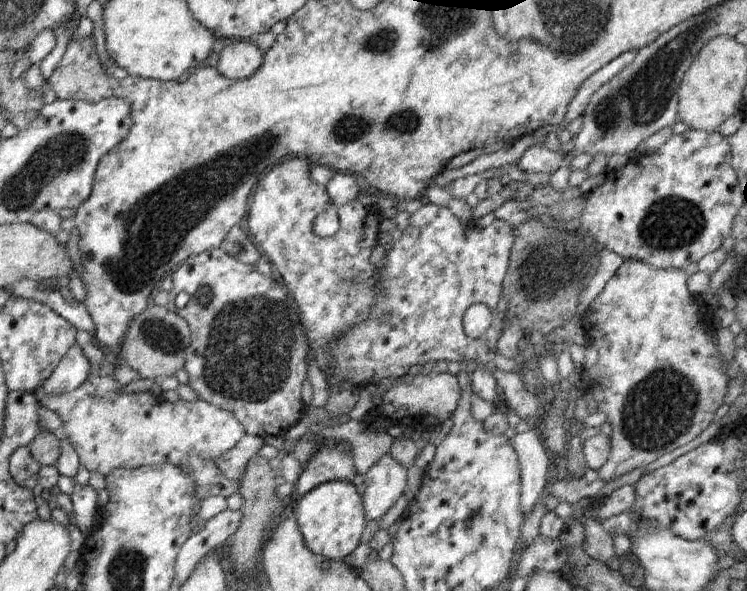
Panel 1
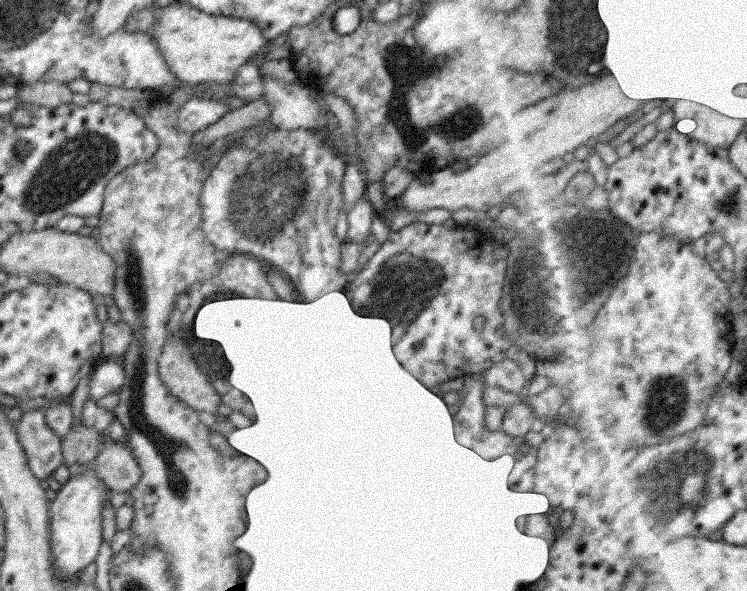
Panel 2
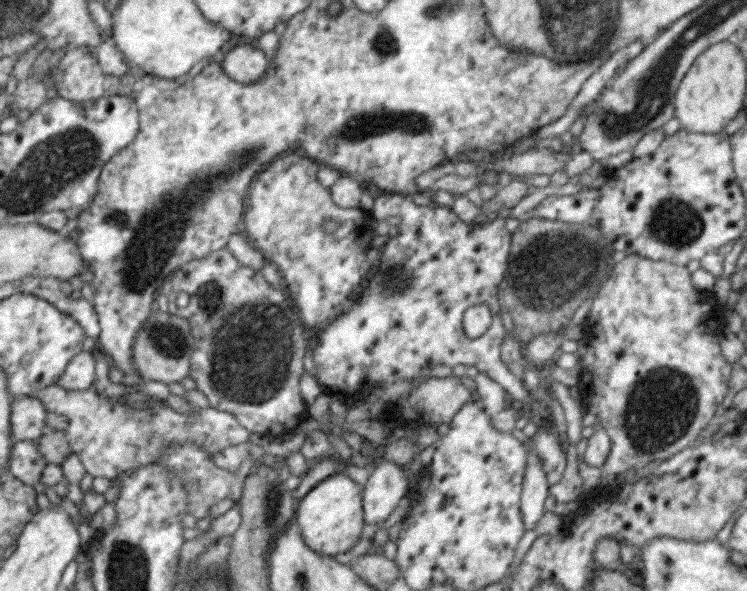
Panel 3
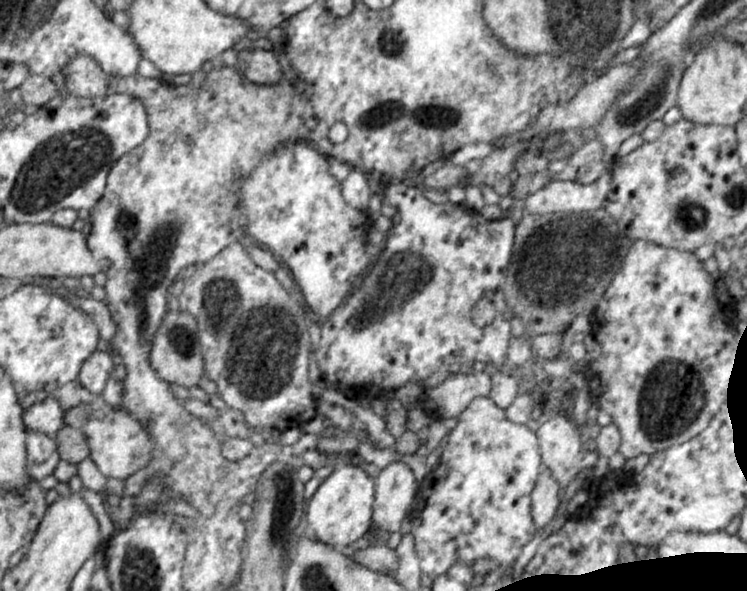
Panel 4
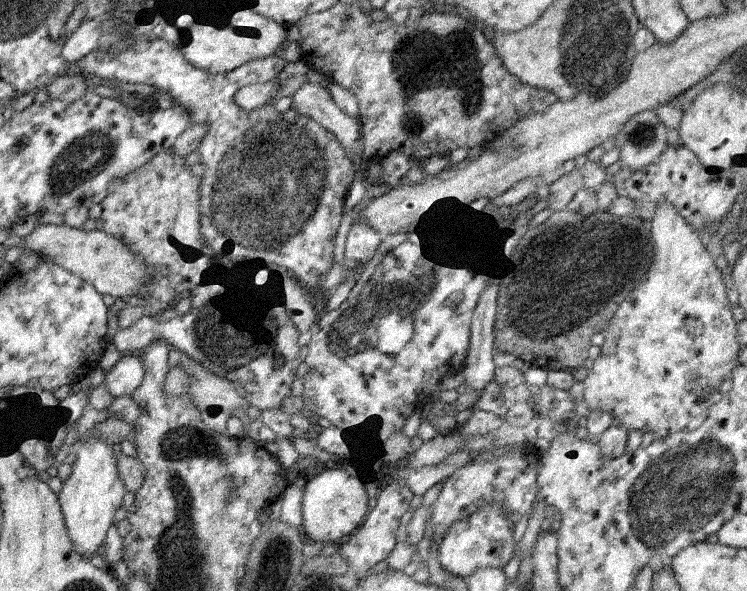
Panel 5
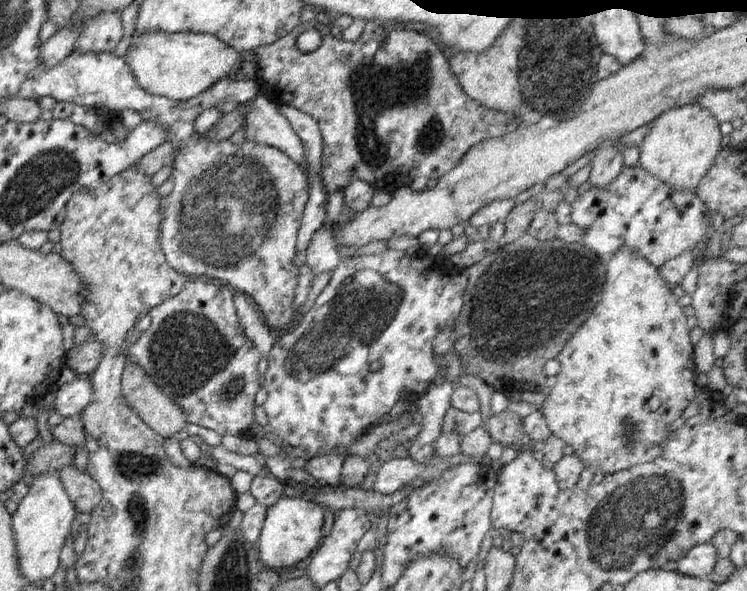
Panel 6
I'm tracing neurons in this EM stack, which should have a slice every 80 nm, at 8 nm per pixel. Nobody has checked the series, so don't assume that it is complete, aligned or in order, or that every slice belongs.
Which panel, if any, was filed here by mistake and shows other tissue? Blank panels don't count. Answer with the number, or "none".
none

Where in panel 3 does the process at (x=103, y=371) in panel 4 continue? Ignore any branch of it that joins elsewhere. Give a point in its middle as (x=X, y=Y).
(x=79, y=375)

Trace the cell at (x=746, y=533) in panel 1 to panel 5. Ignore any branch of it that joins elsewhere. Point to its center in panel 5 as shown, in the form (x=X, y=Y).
(x=739, y=533)

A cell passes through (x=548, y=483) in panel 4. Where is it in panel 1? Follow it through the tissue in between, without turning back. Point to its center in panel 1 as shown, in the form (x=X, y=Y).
(x=535, y=462)

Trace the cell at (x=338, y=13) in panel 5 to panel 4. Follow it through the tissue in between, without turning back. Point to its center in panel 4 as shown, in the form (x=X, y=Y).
(x=414, y=83)

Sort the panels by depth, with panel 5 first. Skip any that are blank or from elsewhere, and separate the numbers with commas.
5, 6, 2, 4, 3, 1

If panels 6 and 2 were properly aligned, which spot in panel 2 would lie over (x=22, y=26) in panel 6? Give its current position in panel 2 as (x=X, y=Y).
(x=60, y=10)

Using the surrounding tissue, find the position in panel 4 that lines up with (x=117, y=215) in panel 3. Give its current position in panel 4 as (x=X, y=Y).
(x=123, y=212)

